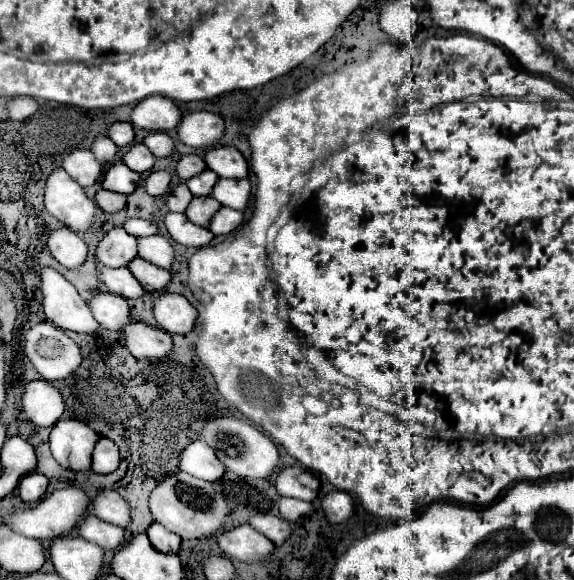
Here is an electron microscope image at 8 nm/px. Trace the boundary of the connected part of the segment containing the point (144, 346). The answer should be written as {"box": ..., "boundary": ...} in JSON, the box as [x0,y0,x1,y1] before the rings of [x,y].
{"box":[126,322,174,362],"boundary":[[[134,322],[130,328],[126,328],[126,346],[132,356],[148,362],[160,362],[174,350],[174,342],[168,332],[146,326],[142,322]]]}

